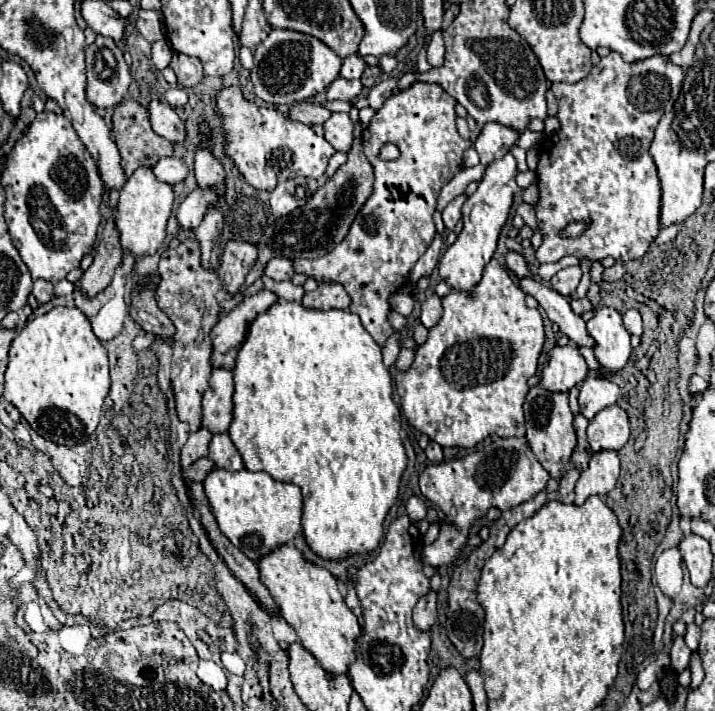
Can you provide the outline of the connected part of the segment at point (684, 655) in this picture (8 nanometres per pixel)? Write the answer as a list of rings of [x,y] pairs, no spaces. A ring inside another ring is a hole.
[[[674,637],[674,643],[672,643],[672,649],[670,649],[670,659],[672,659],[672,667],[680,673],[688,667],[688,661],[690,661],[690,649],[688,645],[684,643],[684,637]]]

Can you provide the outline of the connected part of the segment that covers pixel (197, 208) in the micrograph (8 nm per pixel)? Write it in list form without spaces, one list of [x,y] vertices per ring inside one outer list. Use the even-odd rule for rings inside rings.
[[[196,187],[180,205],[178,209],[178,223],[182,229],[198,227],[208,213],[210,207],[216,207],[220,201],[220,193],[208,187]]]

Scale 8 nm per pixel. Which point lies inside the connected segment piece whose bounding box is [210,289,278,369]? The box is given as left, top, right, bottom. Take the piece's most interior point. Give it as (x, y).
(229, 332)

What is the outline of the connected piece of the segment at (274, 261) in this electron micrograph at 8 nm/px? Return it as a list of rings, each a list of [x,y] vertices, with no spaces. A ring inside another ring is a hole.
[[[272,257],[264,269],[264,273],[268,277],[272,277],[274,281],[286,281],[292,279],[296,275],[294,271],[294,261],[288,257]]]

